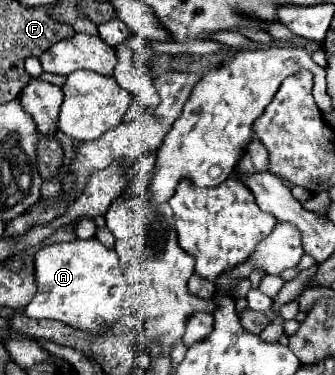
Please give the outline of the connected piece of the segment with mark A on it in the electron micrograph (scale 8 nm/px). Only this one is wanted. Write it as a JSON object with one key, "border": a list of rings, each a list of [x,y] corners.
{"border":[[[94,237],[44,247],[34,255],[34,271],[38,291],[26,307],[28,317],[58,319],[84,331],[102,331],[120,319],[128,283],[114,249],[106,249]]]}

